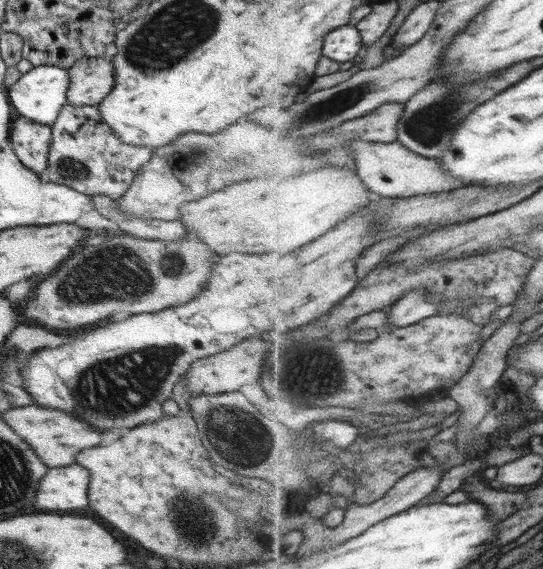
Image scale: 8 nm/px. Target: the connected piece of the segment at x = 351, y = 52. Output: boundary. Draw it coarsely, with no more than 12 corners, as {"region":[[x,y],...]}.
{"region":[[347,25],[325,40],[325,54],[355,60],[365,45],[361,29]]}

